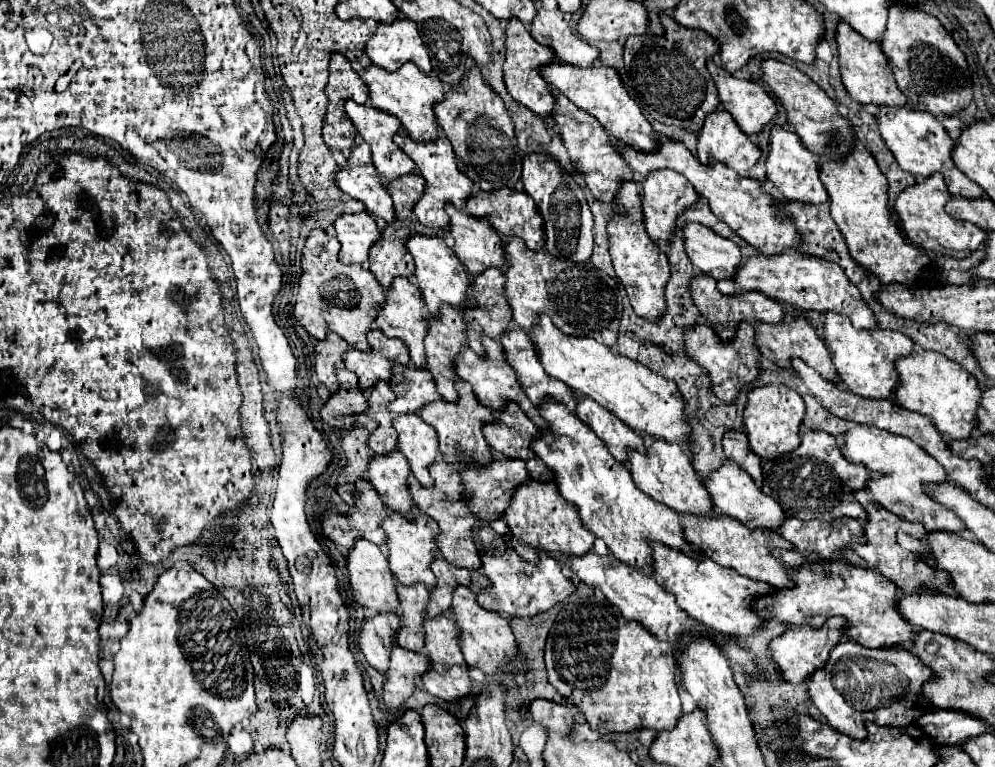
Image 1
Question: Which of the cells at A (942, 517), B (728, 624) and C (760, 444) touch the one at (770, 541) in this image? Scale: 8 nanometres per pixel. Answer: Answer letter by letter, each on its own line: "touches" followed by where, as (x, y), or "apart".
A: apart
B: touches (735, 571)
C: apart

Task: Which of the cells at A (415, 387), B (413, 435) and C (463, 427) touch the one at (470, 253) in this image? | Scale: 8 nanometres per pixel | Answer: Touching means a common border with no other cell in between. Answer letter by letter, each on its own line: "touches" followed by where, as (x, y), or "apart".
A: apart
B: apart
C: apart

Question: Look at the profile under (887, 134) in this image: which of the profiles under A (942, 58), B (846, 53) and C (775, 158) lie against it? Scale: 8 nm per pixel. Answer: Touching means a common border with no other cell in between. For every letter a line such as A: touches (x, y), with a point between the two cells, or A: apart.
A: touches (924, 111)
B: touches (892, 105)
C: apart

